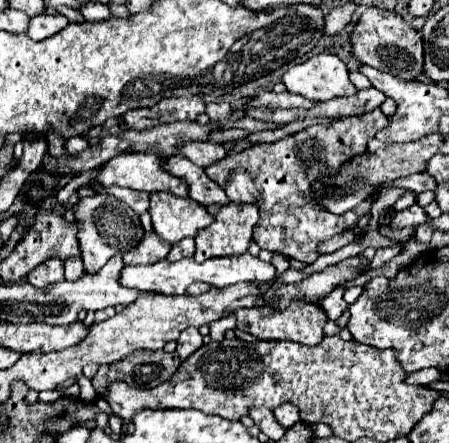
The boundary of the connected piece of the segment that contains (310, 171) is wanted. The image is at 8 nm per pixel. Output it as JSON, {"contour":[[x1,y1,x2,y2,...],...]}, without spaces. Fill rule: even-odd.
{"contour":[[380,109,360,117,310,125,280,141,252,145,240,153,228,153,224,159,212,163,206,173,226,191,230,201,252,203,260,209,260,221,254,229,254,241,260,249,284,253,302,263,314,263,316,257,320,257,318,247,322,241,356,227,374,205,372,193,368,201,342,215,326,211,316,195,316,189,324,189,322,177,334,177,344,163,358,153,366,153,366,143,386,125,388,117]]}

